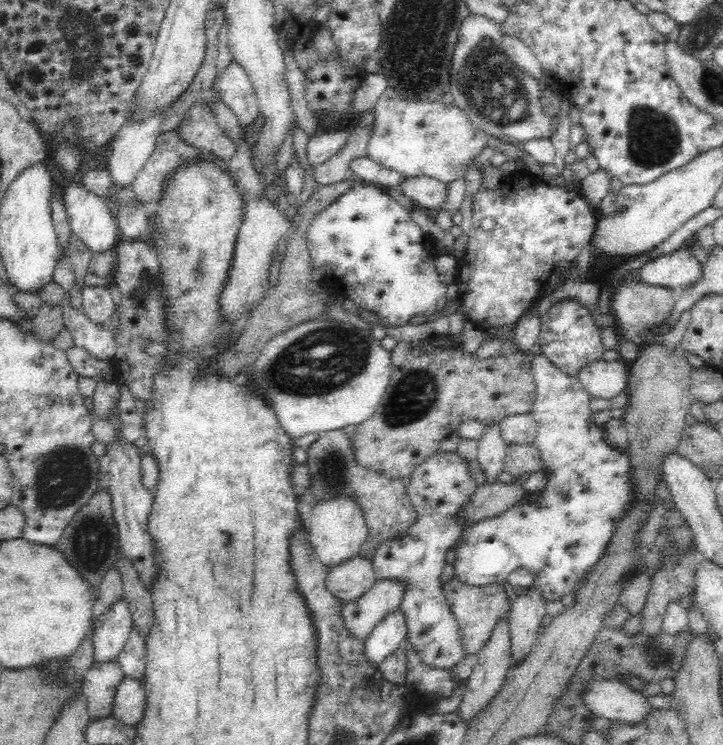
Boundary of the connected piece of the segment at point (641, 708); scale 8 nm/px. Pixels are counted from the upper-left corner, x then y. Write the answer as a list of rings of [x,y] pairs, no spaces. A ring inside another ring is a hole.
[[[592,679],[582,691],[582,702],[596,717],[608,718],[616,722],[636,724],[653,709],[646,696],[636,691],[636,684],[618,679]]]

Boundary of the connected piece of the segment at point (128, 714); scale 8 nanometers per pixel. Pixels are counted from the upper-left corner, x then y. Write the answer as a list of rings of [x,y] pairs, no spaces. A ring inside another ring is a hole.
[[[125,676],[116,687],[112,715],[123,725],[135,727],[143,719],[145,702],[143,683]]]

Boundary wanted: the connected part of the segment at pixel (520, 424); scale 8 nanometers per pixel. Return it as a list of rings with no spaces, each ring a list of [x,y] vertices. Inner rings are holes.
[[[518,413],[507,416],[499,422],[500,433],[507,446],[510,444],[534,444],[537,436],[537,422],[532,413]]]

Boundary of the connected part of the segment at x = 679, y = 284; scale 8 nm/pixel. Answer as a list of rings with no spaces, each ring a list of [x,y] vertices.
[[[681,247],[644,263],[638,270],[638,280],[677,292],[691,287],[702,279],[702,274],[702,266],[692,251]]]

